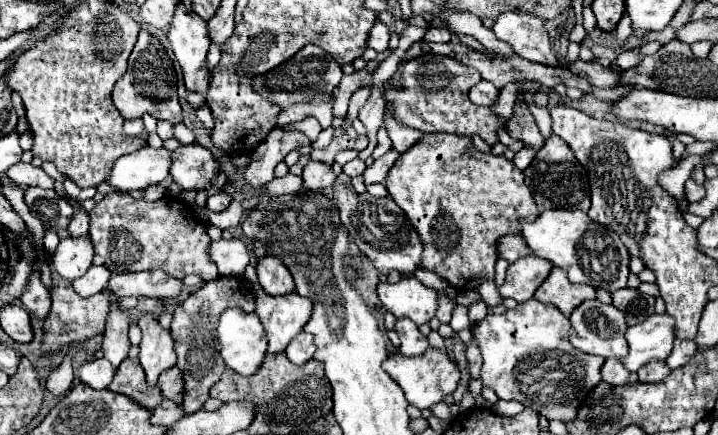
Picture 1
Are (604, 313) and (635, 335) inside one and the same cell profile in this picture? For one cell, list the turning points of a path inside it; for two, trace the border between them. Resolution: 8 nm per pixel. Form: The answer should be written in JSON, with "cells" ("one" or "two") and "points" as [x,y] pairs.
{"cells":"two","points":[[619,359],[625,358],[629,354],[629,346],[625,339],[626,330],[629,327]]}

